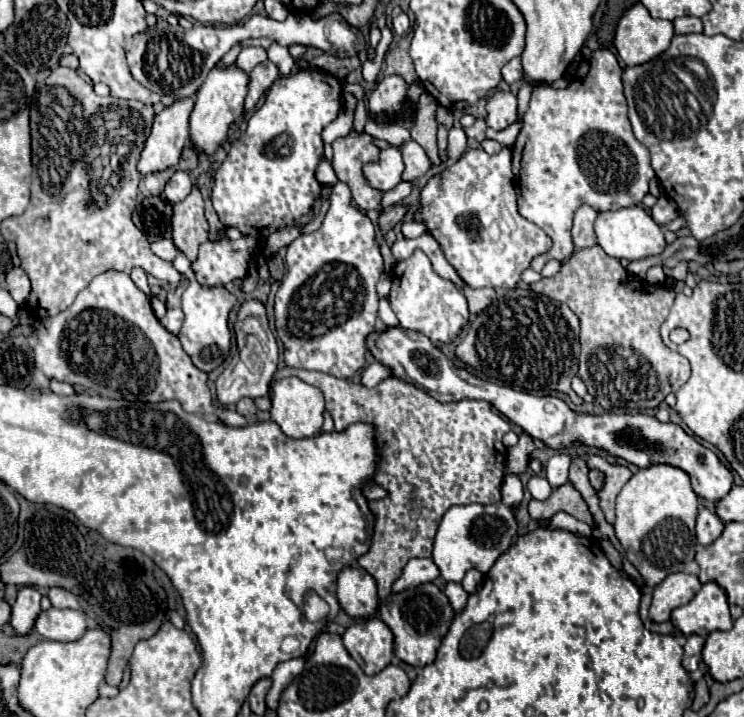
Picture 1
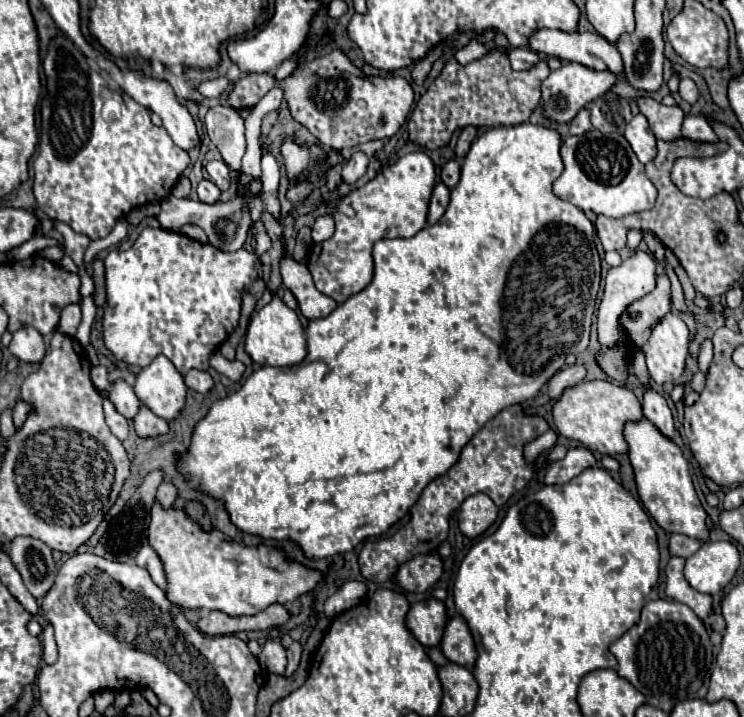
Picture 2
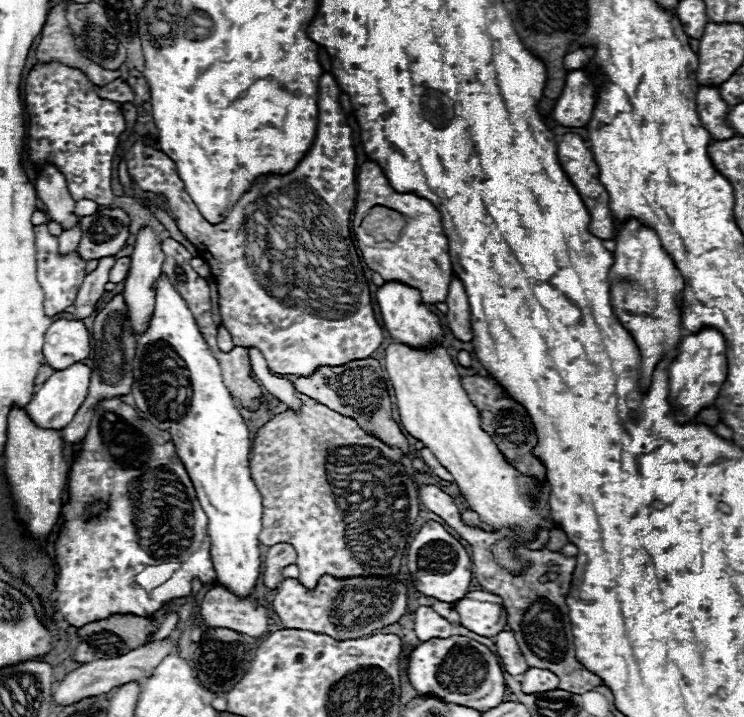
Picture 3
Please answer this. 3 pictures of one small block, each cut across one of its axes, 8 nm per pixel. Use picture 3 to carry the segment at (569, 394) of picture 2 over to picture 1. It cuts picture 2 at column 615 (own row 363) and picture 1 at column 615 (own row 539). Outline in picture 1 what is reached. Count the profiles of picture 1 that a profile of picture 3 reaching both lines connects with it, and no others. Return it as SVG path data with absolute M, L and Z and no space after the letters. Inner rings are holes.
M652 464L648 468L638 470L620 490L616 498L616 536L626 552L626 558L638 568L638 572L644 576L646 584L654 588L660 584L668 574L682 572L684 566L694 560L696 554L696 532L694 522L698 514L698 496L694 494L690 486L690 476L670 464Z

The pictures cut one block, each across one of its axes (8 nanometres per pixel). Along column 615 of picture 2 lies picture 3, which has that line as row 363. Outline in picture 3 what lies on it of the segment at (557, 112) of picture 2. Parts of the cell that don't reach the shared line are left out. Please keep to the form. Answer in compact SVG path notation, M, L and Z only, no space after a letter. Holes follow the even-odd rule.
M74 362L72 366L68 366L66 370L56 370L42 386L40 390L32 396L30 404L26 406L28 414L32 416L32 420L40 426L40 428L54 428L60 430L64 428L76 414L76 410L80 408L80 404L86 398L88 392L88 384L90 384L90 374L92 370L82 364L82 362Z

